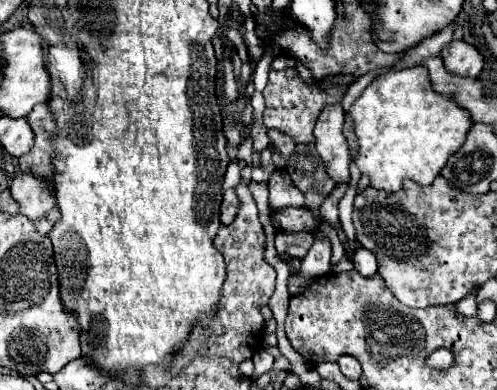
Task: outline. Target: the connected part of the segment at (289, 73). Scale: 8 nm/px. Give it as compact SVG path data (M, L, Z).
M287 68L287 70L271 70L269 72L269 82L263 90L263 96L265 96L265 112L263 112L263 124L265 128L277 128L285 134L289 134L293 140L297 142L313 142L313 128L317 124L317 118L319 118L319 112L327 106L327 104L335 104L343 92L347 88L341 86L341 88L329 88L325 92L319 90L317 82L315 82L315 88L307 86L303 82L303 78L297 74L297 70L293 68Z

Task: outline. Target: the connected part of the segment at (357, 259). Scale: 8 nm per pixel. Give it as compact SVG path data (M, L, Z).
M357 248L355 256L353 256L353 264L355 264L355 270L361 276L375 276L377 268L379 268L377 260L375 260L375 254L367 252L365 248Z

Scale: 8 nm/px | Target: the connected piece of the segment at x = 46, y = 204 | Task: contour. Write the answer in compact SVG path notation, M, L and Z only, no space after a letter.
M19 172L13 178L9 190L13 200L19 204L19 214L27 216L31 222L45 218L51 208L55 208L53 190L31 174L27 176L25 172Z

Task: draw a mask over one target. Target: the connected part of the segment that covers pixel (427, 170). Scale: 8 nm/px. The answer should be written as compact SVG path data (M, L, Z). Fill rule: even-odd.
M413 66L403 70L389 70L377 76L363 94L353 102L349 116L353 120L353 130L357 136L357 156L355 164L361 174L369 176L371 186L387 192L397 192L403 188L405 180L415 180L419 184L431 184L439 170L445 166L449 156L453 156L465 142L471 128L471 116L467 110L459 108L449 98L437 94L429 82L425 66Z

